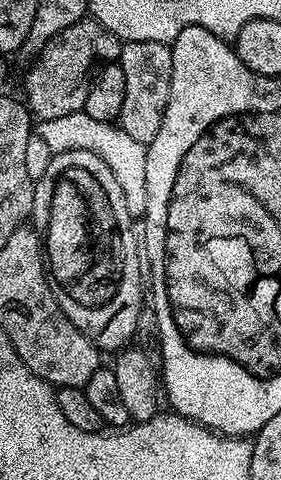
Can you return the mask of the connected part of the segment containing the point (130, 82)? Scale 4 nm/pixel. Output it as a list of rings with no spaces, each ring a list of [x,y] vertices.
[[[128,41],[117,64],[125,71],[125,103],[117,124],[130,138],[150,143],[161,131],[161,119],[169,103],[169,83],[173,79],[171,46],[162,41]]]

